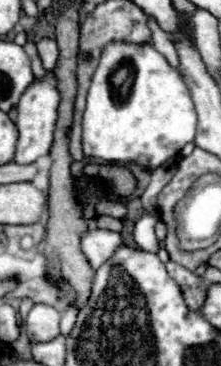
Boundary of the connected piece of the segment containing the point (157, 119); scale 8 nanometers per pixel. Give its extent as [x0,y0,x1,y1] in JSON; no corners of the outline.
[83,41,197,169]

